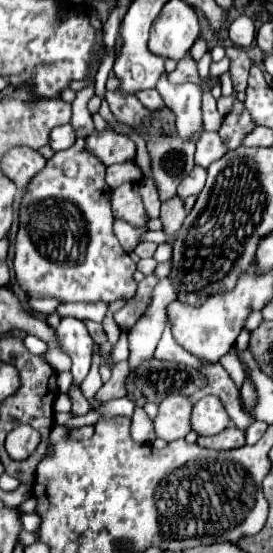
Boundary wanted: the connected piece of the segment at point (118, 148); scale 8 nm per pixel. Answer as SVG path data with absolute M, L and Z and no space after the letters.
M110 129L94 131L84 141L86 141L86 151L98 157L106 167L136 159L136 145L128 137L122 137Z

